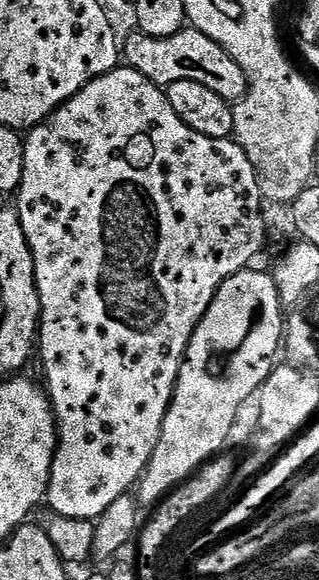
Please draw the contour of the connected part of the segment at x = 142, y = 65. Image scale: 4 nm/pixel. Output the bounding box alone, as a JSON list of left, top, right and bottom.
[123,28,247,104]

